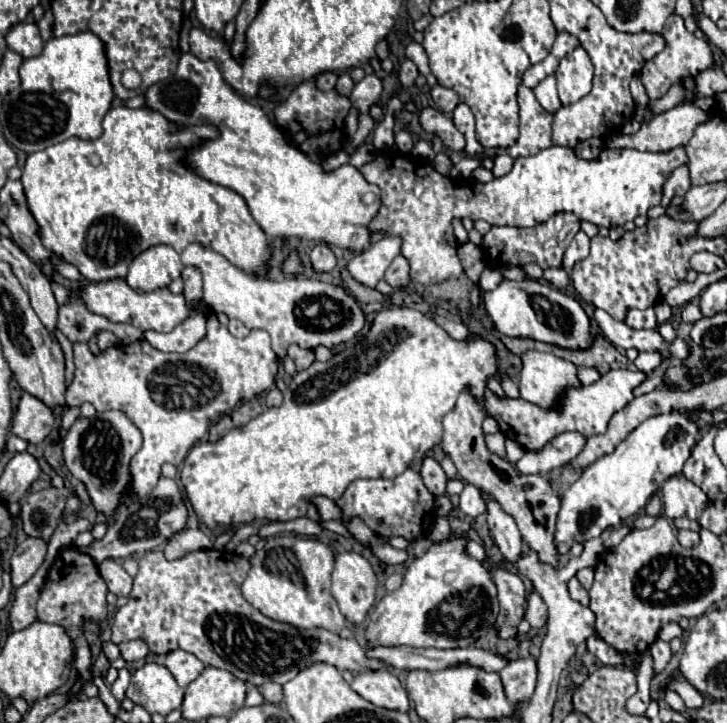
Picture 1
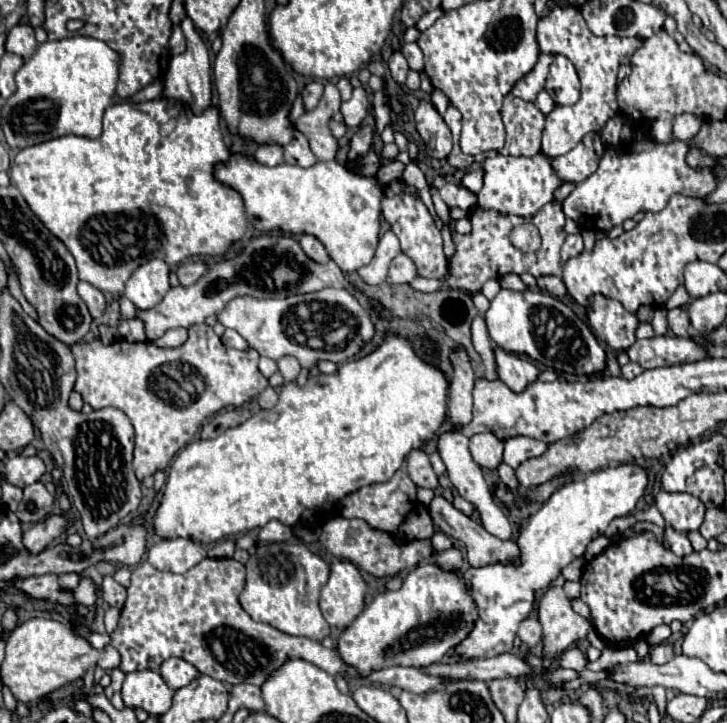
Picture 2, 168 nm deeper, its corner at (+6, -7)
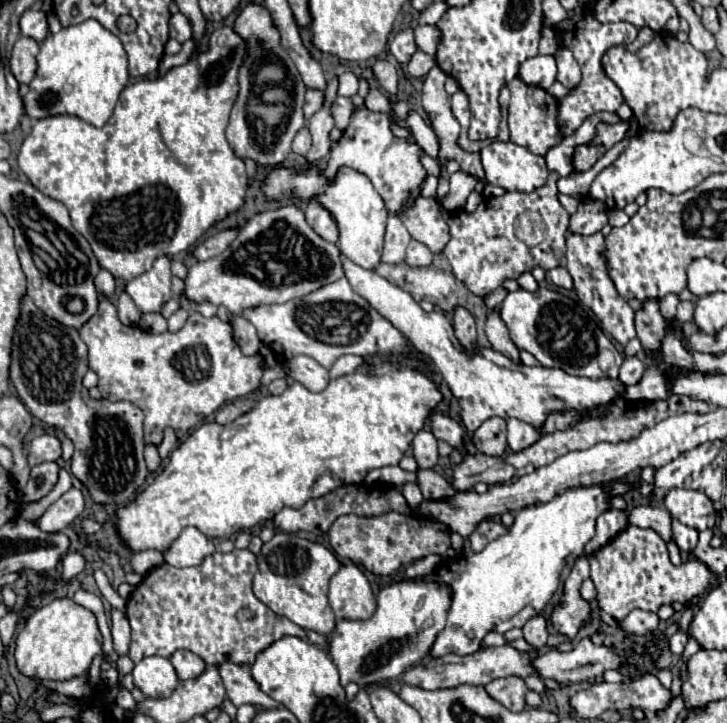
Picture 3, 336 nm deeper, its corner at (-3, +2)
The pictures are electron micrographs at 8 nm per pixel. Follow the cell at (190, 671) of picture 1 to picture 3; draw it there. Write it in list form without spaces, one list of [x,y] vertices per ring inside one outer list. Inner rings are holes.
[[[176,650],[172,656],[170,656],[170,662],[174,664],[176,668],[176,674],[180,680],[188,680],[188,678],[196,678],[198,674],[204,672],[206,664],[200,656],[196,656],[194,652],[190,650]]]

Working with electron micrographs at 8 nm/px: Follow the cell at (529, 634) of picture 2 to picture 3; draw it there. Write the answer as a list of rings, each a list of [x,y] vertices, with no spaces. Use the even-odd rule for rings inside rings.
[[[534,616],[526,622],[526,626],[522,628],[524,630],[524,638],[528,644],[536,646],[538,650],[542,650],[546,646],[546,640],[548,640],[548,622],[544,616]]]

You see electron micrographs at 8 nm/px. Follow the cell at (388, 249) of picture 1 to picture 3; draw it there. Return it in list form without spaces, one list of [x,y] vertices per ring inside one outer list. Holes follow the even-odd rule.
[[[392,214],[388,218],[384,240],[386,240],[386,244],[384,244],[384,252],[382,252],[382,262],[384,264],[402,262],[404,254],[406,254],[406,246],[410,242],[410,234],[396,214]]]

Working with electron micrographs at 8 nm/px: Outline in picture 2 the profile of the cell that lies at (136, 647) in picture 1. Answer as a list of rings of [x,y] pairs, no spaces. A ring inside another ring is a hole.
[[[35,617],[15,627],[5,645],[5,659],[1,663],[1,681],[11,689],[17,701],[29,703],[45,697],[47,693],[83,677],[87,669],[101,665],[103,669],[115,669],[121,663],[121,655],[113,645],[97,651],[87,639],[77,635],[65,623],[55,619]]]

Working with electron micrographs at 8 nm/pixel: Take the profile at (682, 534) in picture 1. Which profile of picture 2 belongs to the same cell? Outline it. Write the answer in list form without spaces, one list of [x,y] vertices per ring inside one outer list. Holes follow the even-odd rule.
[[[665,525],[665,543],[667,543],[667,547],[675,553],[675,555],[689,555],[689,553],[693,553],[693,547],[691,547],[691,543],[689,543],[689,539],[687,539],[687,535],[685,533],[677,533],[673,527],[669,527],[669,525]]]

